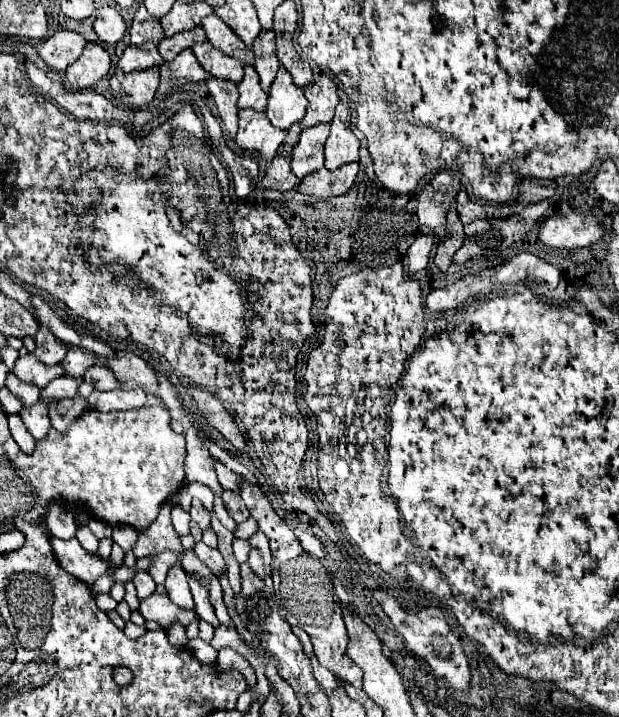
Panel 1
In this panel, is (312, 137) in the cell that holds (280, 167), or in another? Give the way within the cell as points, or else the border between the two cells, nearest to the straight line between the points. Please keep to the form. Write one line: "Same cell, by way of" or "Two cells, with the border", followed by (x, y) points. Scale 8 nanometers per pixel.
Two cells, with the border (300, 179), (291, 170), (291, 154), (293, 148), (297, 145), (302, 130)

